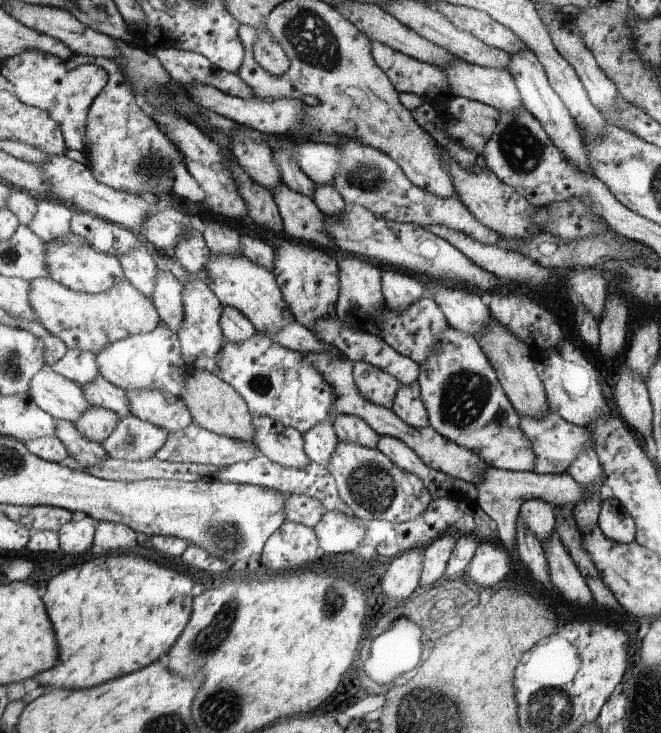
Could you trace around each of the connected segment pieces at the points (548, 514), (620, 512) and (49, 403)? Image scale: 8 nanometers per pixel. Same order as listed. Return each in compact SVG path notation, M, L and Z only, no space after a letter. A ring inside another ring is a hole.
M541 498L526 500L520 510L520 516L543 542L557 528L555 506Z
M613 494L604 498L598 525L609 538L624 543L635 539L638 531L633 515Z
M45 365L31 380L27 398L57 419L76 423L92 404L78 382Z

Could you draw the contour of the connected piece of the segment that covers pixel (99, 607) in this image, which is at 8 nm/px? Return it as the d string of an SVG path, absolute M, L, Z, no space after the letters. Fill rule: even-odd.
M139 554L99 555L91 562L67 567L47 586L47 610L51 610L51 622L55 622L55 630L59 630L63 658L59 660L59 666L39 674L37 680L45 686L57 688L91 688L149 666L173 648L187 628L194 610L193 578Z

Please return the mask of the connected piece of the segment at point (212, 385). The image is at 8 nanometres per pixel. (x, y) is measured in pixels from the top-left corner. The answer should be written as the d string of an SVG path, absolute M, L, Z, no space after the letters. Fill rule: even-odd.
M191 369L182 397L199 426L220 435L227 435L246 443L254 443L255 418L251 414L250 406L243 395L239 394L234 386L225 382L220 375L207 370Z

